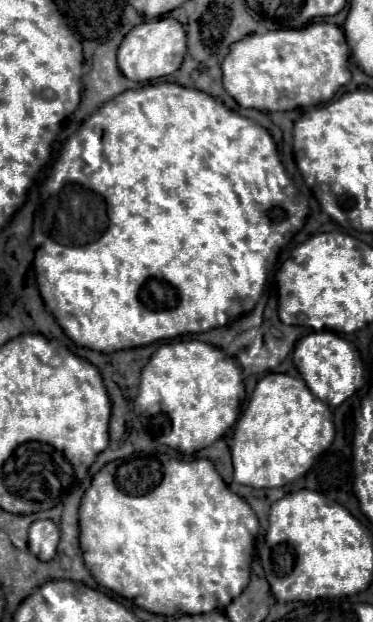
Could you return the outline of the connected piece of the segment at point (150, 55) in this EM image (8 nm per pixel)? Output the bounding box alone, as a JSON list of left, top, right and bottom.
[118,17,186,81]

